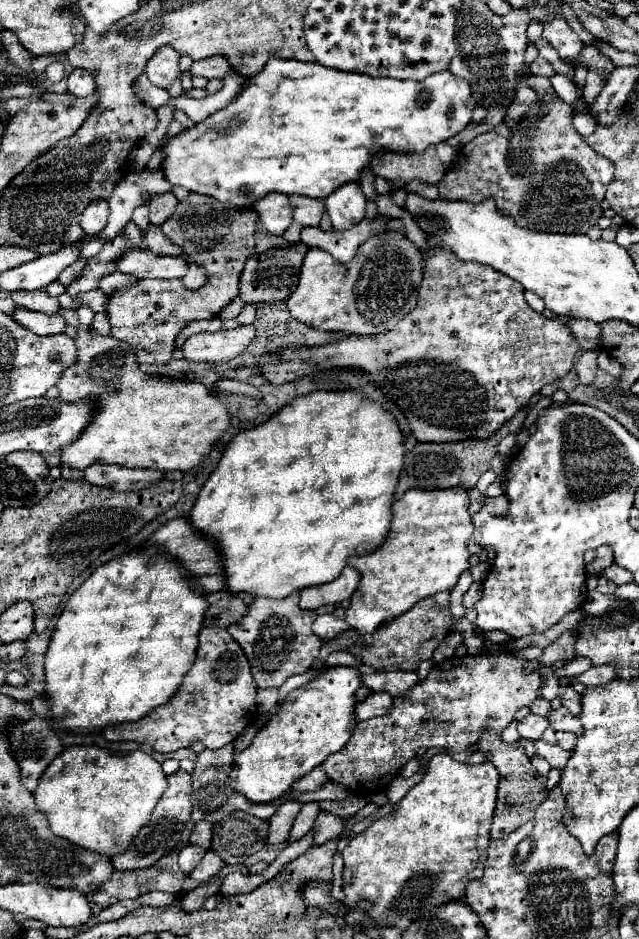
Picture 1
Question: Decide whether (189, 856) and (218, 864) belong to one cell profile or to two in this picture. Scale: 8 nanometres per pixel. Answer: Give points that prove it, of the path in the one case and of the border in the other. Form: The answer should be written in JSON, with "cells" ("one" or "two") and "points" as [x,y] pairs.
{"cells":"two","points":[[189,876],[199,867],[199,864],[202,862],[202,859],[206,854],[206,850]]}

